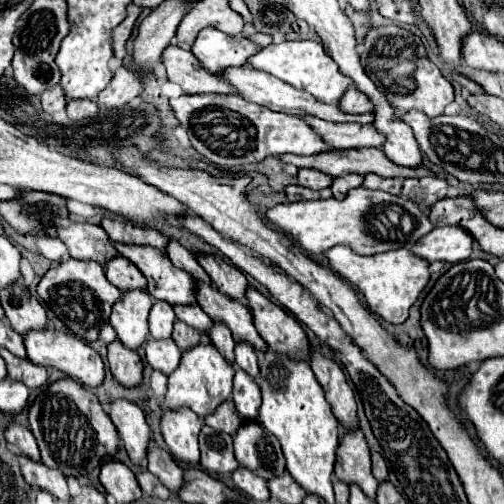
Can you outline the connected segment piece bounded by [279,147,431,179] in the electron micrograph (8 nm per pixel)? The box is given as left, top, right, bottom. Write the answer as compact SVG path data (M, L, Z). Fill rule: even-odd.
M363 147L363 149L333 149L327 153L317 153L311 157L301 157L301 155L287 155L279 157L283 163L293 163L295 167L311 167L317 171L323 171L327 175L339 177L345 173L357 173L357 175L381 175L381 177L423 177L431 171L417 167L417 169L407 169L399 167L393 161L385 157L385 153L377 147Z

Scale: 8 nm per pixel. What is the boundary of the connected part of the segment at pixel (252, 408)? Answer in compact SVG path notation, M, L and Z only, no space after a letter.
M243 369L235 371L233 379L233 401L243 419L255 419L261 405L261 391L257 381L247 375Z

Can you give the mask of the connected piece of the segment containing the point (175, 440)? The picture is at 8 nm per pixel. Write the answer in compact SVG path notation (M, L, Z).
M175 409L163 411L161 415L161 433L173 457L185 461L189 465L199 463L199 441L197 435L201 431L203 421L191 409Z

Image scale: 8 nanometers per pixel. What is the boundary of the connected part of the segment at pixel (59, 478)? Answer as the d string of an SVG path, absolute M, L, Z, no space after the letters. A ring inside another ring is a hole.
M25 459L25 463L21 465L21 473L29 485L49 491L51 495L59 497L65 503L71 499L69 489L67 489L67 481L65 481L63 473L59 473L57 469L51 469L47 465L43 465L41 461Z

